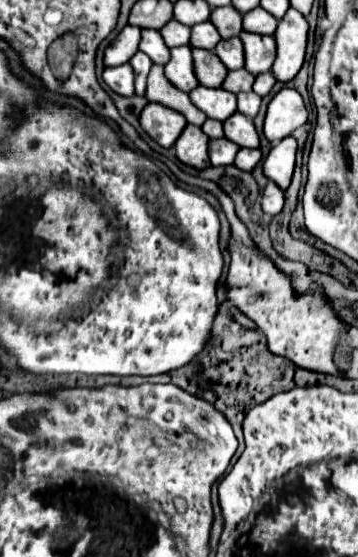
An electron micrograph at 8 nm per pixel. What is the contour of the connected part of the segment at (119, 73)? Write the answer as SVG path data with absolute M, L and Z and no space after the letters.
M128 63L120 65L120 67L104 69L102 79L114 93L118 93L122 97L134 95L134 73L132 73L132 67Z

